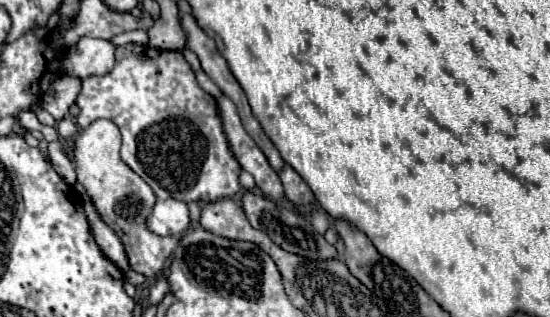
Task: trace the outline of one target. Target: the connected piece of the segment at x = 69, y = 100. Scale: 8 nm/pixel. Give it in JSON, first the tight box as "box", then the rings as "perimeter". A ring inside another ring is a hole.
{"box":[42,77,80,121],"perimeter":[[[58,77],[50,83],[50,87],[44,91],[42,95],[42,107],[56,119],[60,121],[70,105],[76,101],[78,97],[78,91],[80,91],[80,79],[74,79],[74,77]]]}

